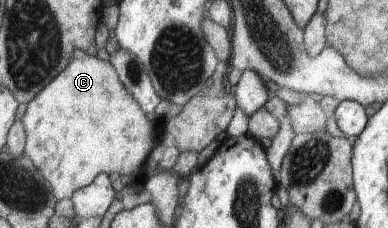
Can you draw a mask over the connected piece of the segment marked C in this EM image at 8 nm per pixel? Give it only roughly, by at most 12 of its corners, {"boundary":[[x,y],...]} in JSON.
{"boundary":[[82,49],[28,103],[24,154],[59,201],[138,181],[161,135]]}

